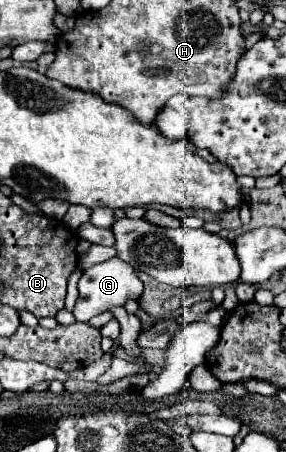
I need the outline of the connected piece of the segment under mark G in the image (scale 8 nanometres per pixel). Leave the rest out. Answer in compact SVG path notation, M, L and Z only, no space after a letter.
M111 258L109 262L101 262L83 272L79 280L79 302L75 304L73 314L77 322L89 322L93 316L107 312L113 306L125 306L127 300L139 300L141 292L143 292L143 282L137 278L135 270L127 262Z

